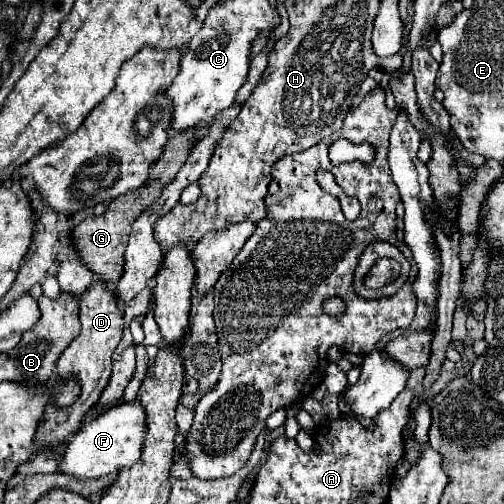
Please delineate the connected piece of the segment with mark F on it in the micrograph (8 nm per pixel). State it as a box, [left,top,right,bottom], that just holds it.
[61,400,147,478]

